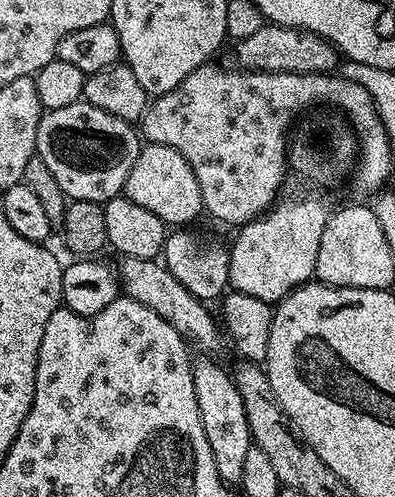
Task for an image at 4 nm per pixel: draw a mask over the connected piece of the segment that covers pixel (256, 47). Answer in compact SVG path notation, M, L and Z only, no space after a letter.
M268 22L258 32L246 36L246 40L236 42L235 65L242 70L262 72L290 72L291 74L328 74L335 71L342 61L342 55L334 44L322 36L299 30L297 26L279 26Z

